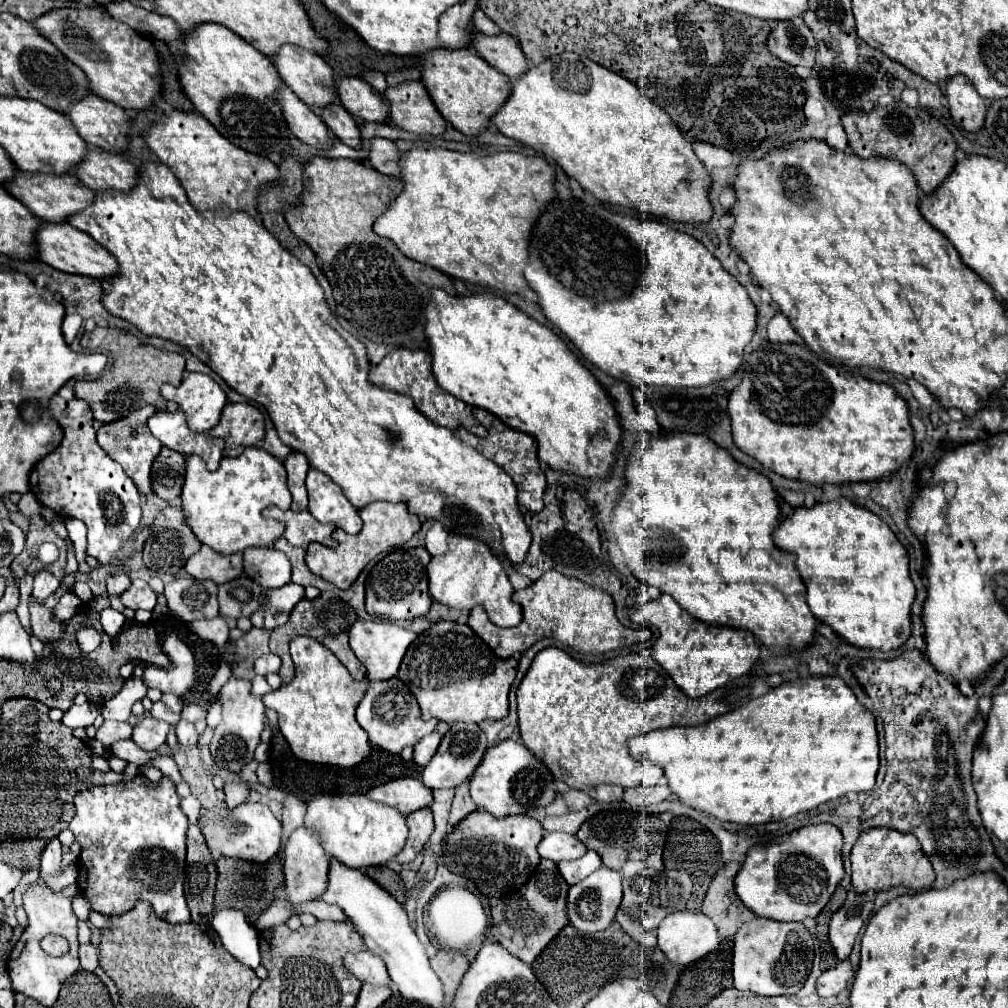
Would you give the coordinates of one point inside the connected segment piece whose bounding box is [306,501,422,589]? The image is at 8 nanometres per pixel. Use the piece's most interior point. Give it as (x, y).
(385, 524)

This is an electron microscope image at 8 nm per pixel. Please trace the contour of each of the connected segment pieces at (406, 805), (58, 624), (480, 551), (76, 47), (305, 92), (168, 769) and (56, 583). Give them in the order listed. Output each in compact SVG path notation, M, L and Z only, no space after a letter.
M416 777L392 779L368 791L368 797L398 809L402 815L410 815L412 811L428 807L432 803L432 791L424 787L424 783Z
M40 601L30 603L30 623L32 635L42 641L42 645L52 645L60 635L64 635L64 623L54 617L54 609Z
M464 535L450 537L450 551L440 557L432 557L428 565L428 583L430 595L434 601L470 611L476 605L482 605L488 611L488 617L498 627L516 627L522 619L522 611L518 603L512 603L514 587L508 579L508 573L502 561L492 553L486 543L476 539L468 539Z
M102 5L82 9L48 11L32 21L44 39L48 39L66 59L80 67L90 83L90 91L106 101L118 101L124 109L146 109L160 91L158 57L152 43L104 11Z
M282 45L276 55L270 57L274 63L280 79L310 107L324 107L328 103L336 101L336 91L334 91L334 75L330 65L314 51L300 49L298 45Z
M156 755L156 757L154 757L154 759L150 759L146 765L160 769L166 777L170 777L170 779L172 779L172 783L174 783L174 785L178 785L178 783L182 781L182 777L180 777L180 773L178 773L178 765L176 765L176 763L174 763L174 759L172 759L172 757L168 757L168 755Z
M38 571L34 577L34 589L32 589L32 597L34 599L48 599L50 595L54 595L54 591L60 587L60 579L54 577L50 571Z

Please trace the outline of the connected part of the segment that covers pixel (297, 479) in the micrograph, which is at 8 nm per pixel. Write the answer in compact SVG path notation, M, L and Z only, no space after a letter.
M290 453L284 459L284 467L288 471L288 489L292 493L292 509L304 511L308 509L308 493L306 493L306 473L310 469L308 459L304 453Z

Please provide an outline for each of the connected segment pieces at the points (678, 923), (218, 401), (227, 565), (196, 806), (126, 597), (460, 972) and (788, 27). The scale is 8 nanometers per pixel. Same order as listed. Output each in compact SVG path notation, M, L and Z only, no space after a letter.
M674 911L658 927L658 947L676 965L690 965L716 951L720 937L710 917Z
M186 373L178 387L164 385L162 397L180 405L188 417L188 427L196 433L216 427L226 405L226 393L204 373Z
M202 545L202 549L186 561L184 569L196 579L210 579L216 585L220 585L242 575L244 571L242 559L244 559L242 553L220 555L208 545Z
M186 797L182 799L182 811L186 813L186 817L190 819L190 823L198 823L198 815L200 815L200 801L196 797Z
M134 579L132 585L130 585L130 589L120 595L122 603L124 603L126 607L134 609L134 611L138 611L138 609L148 609L148 611L152 611L152 609L156 607L156 597L158 597L158 595L156 595L156 593L148 587L148 583L142 581L142 579Z
M440 949L436 953L436 957L430 959L430 965L436 971L436 975L440 977L440 981L444 983L446 995L452 999L454 993L458 991L458 987L460 987L462 977L466 975L466 971L470 967L470 959L464 953Z
M776 21L766 43L772 55L776 55L780 61L788 65L804 65L804 67L814 65L816 43L810 27L804 23Z

